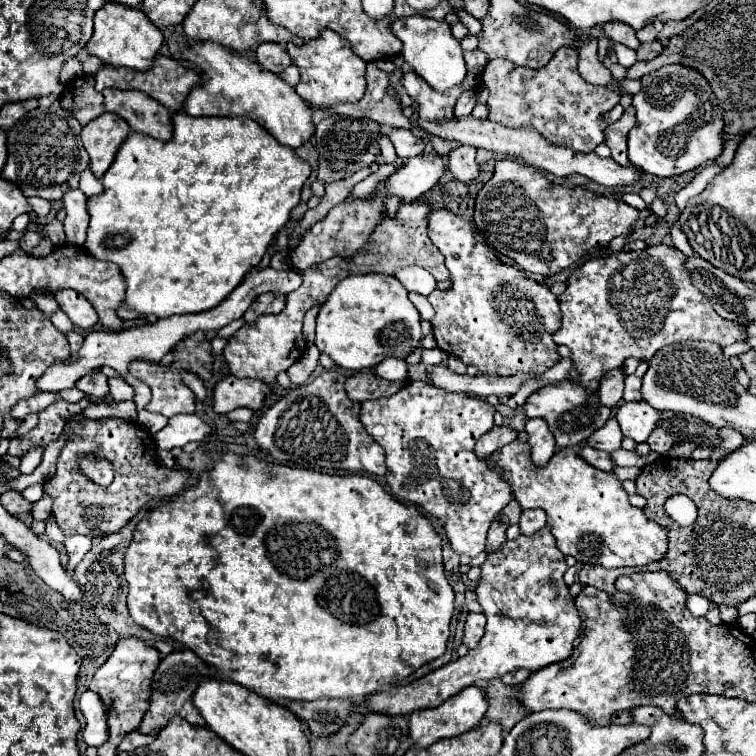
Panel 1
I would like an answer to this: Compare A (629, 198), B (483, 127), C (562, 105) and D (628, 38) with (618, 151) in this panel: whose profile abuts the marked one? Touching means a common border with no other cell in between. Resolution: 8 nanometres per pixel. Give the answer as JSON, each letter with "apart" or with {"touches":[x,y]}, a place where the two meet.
{"A":"apart","B":{"touches":[618,163]},"C":{"touches":[604,134]},"D":"apart"}

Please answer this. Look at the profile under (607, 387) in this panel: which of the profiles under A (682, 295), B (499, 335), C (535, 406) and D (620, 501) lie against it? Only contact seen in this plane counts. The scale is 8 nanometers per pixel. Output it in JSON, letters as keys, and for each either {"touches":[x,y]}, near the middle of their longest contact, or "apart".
{"A":{"touches":[604,374]},"B":"apart","C":{"touches":[601,402]},"D":"apart"}

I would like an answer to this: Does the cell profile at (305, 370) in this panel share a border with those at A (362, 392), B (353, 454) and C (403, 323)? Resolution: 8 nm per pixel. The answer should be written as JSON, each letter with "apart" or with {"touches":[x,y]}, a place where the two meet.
{"A":"apart","B":{"touches":[303,383]},"C":{"touches":[316,348]}}

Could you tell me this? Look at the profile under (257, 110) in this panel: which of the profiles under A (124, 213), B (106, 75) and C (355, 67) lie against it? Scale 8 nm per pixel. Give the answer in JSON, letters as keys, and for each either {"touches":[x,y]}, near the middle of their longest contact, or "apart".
{"A":{"touches":[242,117]},"B":{"touches":[191,89]},"C":{"touches":[302,98]}}

